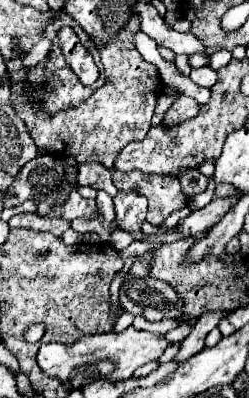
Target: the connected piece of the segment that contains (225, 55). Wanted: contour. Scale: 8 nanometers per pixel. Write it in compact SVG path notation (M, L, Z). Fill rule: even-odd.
M219 50L219 52L215 52L215 54L209 54L209 58L211 58L211 68L213 68L213 70L219 70L219 68L223 68L223 66L229 64L231 52L229 52L229 50Z

